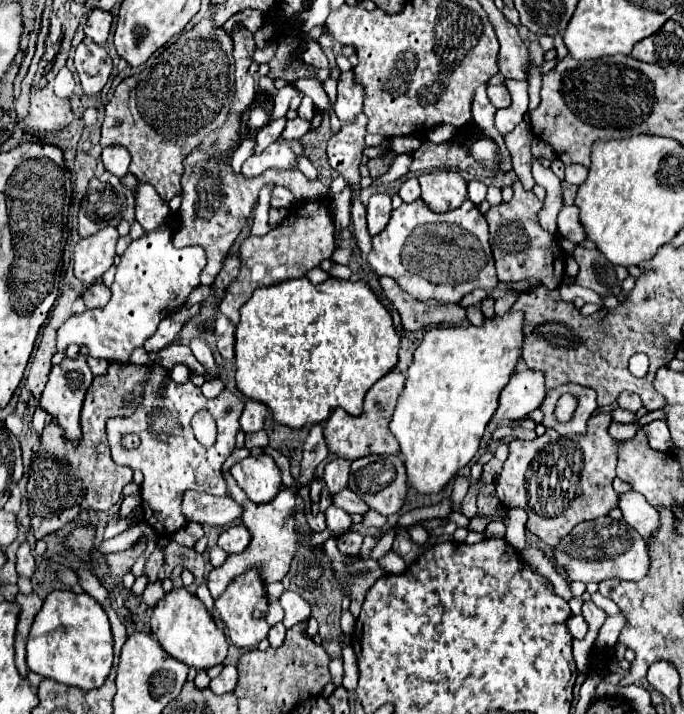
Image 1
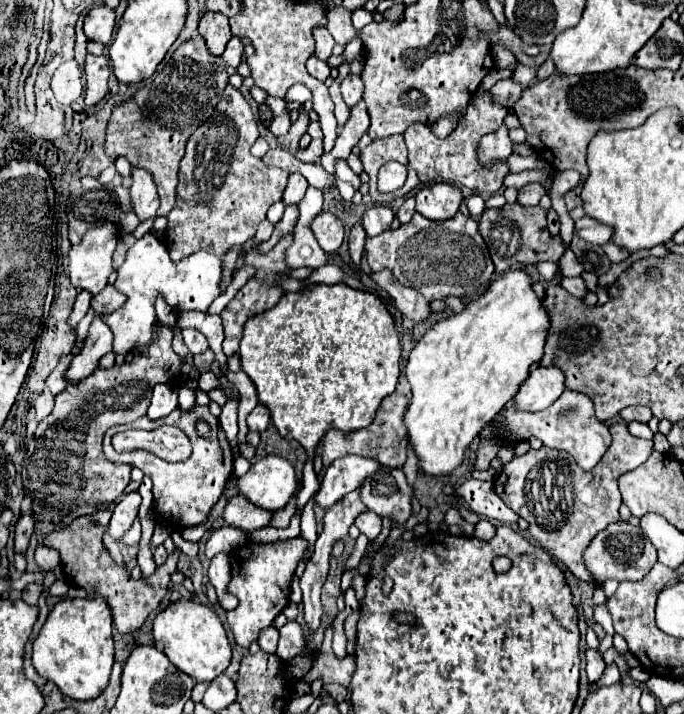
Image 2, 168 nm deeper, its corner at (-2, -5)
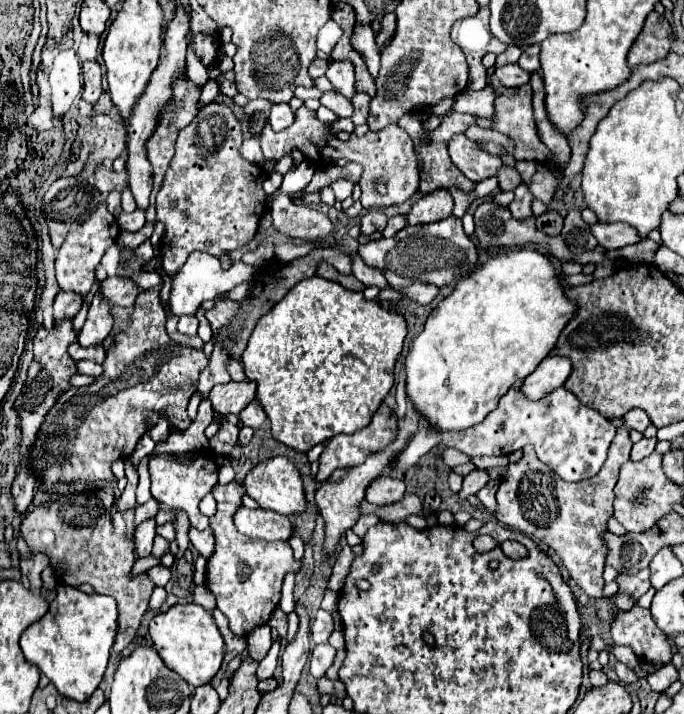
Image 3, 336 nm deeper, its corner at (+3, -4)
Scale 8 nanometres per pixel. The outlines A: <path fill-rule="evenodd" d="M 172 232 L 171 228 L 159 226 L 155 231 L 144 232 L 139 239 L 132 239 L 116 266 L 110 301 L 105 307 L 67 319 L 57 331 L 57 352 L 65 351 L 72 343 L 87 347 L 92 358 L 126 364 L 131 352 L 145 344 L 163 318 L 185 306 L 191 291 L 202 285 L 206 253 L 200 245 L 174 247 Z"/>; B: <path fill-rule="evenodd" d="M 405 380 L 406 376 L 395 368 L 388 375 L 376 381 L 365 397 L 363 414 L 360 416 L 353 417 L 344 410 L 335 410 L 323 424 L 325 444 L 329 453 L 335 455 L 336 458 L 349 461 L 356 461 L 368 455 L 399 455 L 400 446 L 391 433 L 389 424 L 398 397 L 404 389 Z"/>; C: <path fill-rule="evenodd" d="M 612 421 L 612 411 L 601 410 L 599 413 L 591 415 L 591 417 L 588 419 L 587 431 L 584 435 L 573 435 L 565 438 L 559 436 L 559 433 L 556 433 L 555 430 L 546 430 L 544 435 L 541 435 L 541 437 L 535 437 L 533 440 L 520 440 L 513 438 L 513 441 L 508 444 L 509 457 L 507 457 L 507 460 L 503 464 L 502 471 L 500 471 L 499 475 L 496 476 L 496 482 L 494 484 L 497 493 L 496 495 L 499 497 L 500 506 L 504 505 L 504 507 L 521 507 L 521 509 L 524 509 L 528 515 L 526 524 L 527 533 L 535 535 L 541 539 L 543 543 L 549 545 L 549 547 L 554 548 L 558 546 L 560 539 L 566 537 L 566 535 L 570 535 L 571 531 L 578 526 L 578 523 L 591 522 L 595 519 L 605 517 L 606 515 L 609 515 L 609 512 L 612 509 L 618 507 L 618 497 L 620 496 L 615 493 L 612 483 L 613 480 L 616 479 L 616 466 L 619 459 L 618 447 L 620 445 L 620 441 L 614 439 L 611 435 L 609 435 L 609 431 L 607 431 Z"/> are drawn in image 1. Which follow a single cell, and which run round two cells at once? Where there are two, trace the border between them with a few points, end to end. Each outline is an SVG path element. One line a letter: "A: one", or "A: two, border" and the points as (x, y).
A: one
B: one
C: one

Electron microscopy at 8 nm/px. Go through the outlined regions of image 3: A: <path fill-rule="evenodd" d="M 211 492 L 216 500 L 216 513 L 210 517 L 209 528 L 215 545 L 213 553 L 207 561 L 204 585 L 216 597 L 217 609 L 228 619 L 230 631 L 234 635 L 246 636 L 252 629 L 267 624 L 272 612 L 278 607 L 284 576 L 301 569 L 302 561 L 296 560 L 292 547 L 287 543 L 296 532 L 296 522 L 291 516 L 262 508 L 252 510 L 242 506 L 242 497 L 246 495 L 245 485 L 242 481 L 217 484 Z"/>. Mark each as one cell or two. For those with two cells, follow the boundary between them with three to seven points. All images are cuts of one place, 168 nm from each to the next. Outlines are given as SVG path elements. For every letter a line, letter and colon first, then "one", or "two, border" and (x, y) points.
A: two, border (241, 505), (233, 514), (232, 520), (241, 533), (264, 540), (286, 542)

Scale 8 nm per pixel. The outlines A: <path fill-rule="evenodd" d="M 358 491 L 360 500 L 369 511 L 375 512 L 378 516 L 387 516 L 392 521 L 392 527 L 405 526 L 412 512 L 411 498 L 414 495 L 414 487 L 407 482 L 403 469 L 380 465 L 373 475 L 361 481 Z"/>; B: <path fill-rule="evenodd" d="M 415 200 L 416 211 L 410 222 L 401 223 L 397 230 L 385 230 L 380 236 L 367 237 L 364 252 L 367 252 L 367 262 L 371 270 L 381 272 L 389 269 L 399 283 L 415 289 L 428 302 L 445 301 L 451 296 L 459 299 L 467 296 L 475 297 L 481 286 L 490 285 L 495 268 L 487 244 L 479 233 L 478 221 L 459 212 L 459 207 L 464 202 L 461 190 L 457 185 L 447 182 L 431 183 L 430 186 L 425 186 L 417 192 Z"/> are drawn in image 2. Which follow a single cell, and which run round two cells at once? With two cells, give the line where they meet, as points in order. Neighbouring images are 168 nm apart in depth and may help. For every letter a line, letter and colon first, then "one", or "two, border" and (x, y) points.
A: one
B: two, border (416, 211), (434, 220), (447, 219), (458, 211)

